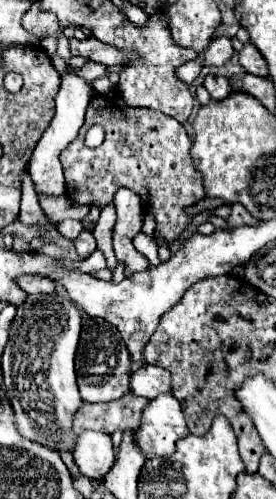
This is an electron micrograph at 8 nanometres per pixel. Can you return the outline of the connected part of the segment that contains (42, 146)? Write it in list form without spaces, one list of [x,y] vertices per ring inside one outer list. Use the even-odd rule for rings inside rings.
[[[67,74],[63,76],[61,82],[61,90],[55,98],[55,116],[49,124],[49,128],[43,132],[41,140],[37,142],[33,156],[29,160],[29,174],[35,182],[35,190],[43,192],[43,194],[51,194],[51,196],[59,196],[65,194],[65,180],[63,180],[63,168],[59,162],[59,154],[63,148],[67,148],[79,134],[79,128],[83,126],[85,120],[85,110],[89,106],[89,92],[91,86],[87,82],[75,82],[75,74]]]

